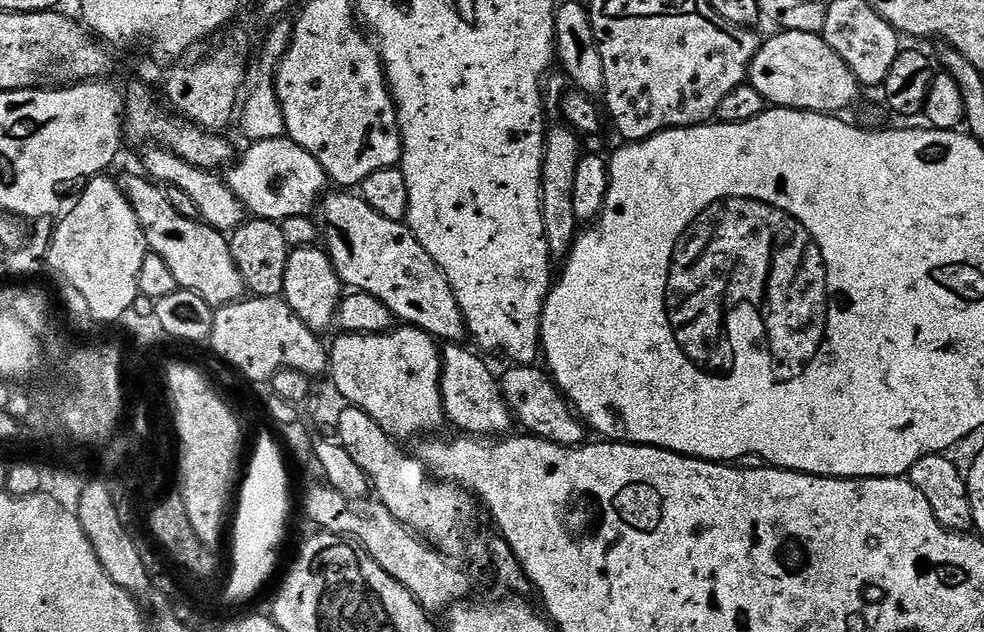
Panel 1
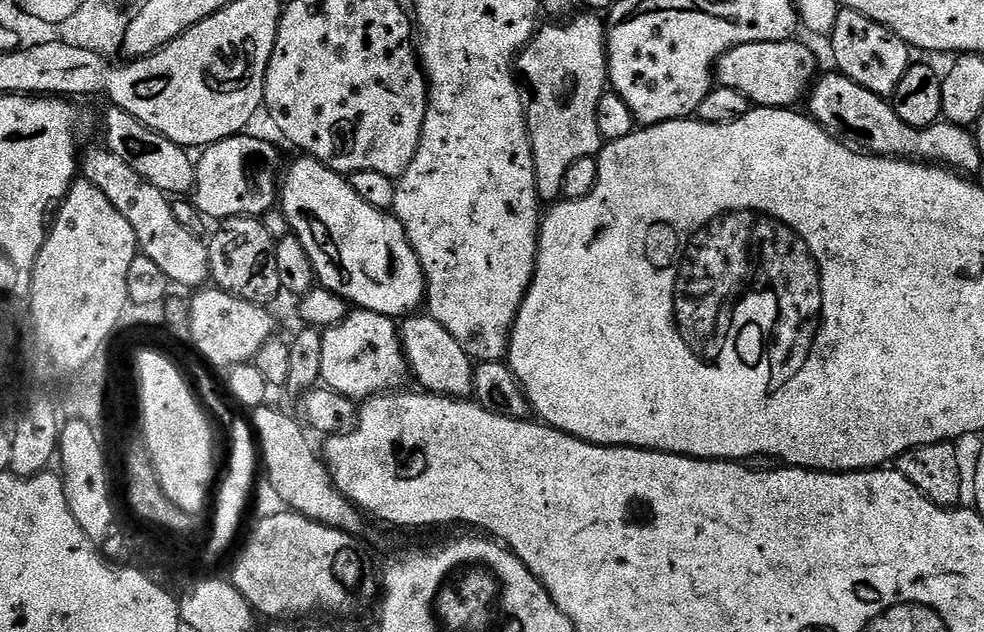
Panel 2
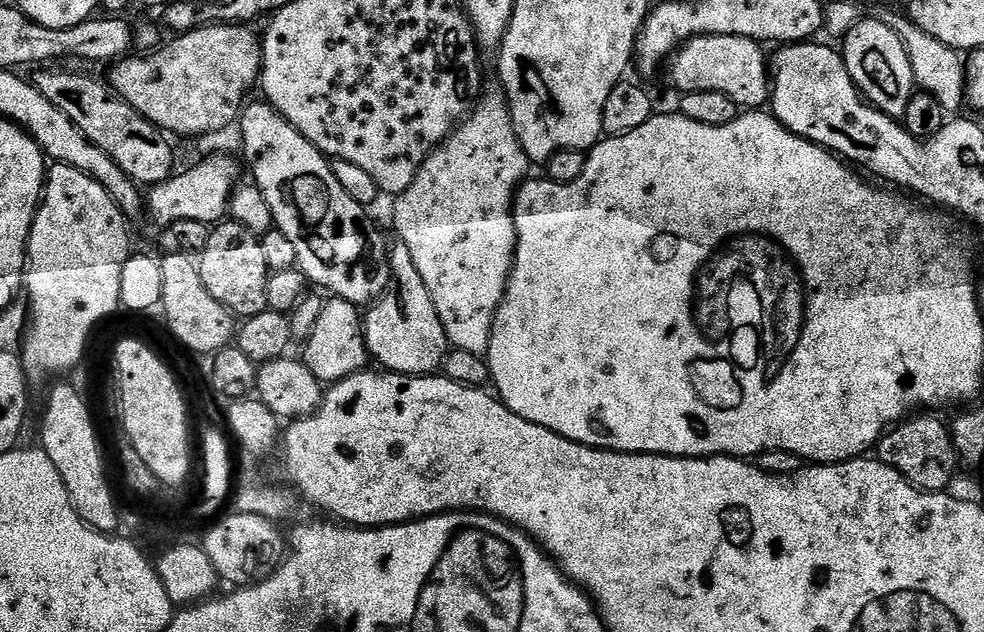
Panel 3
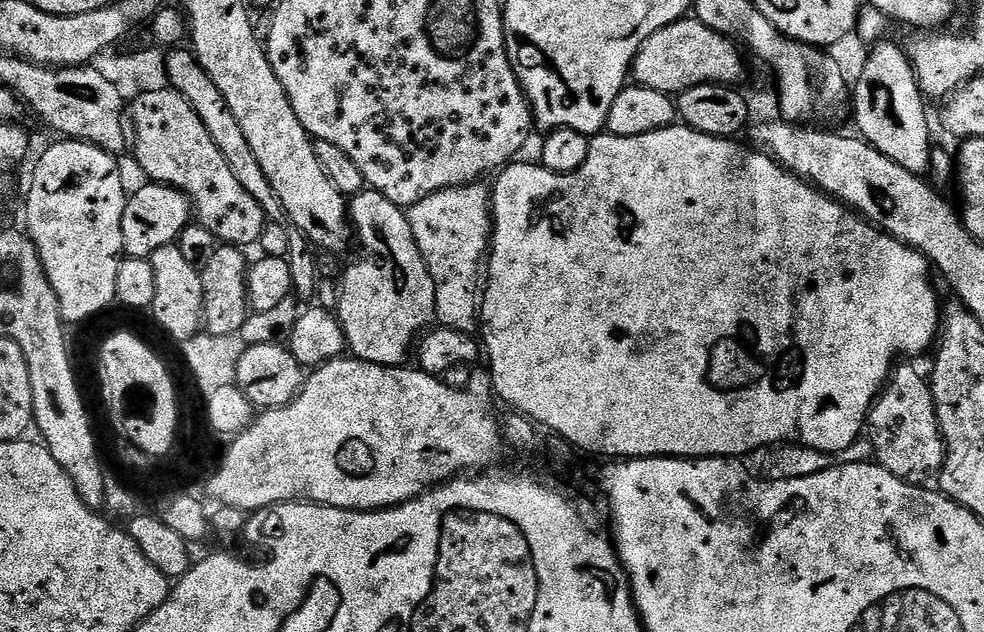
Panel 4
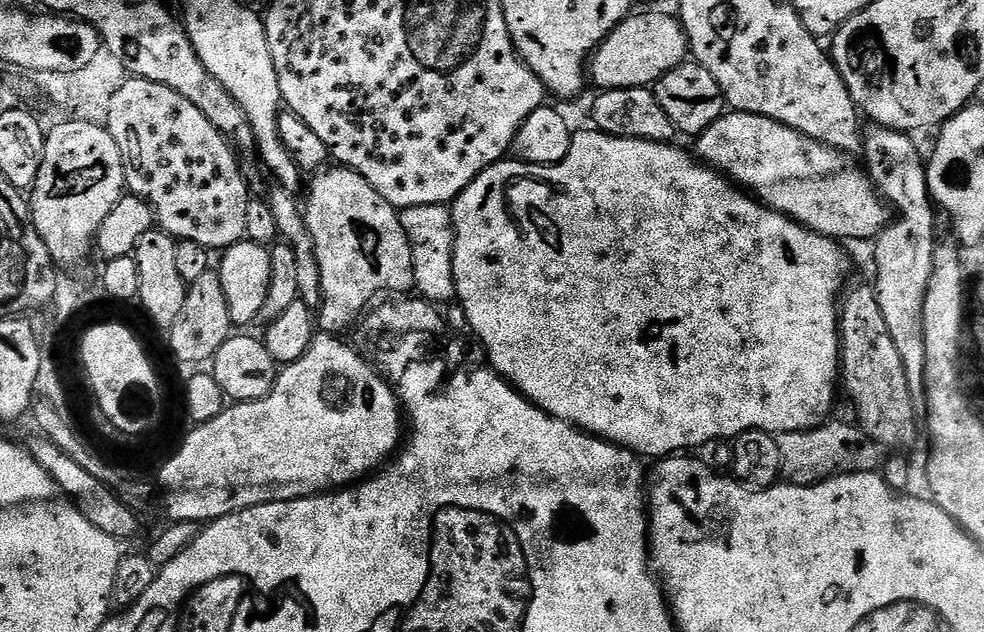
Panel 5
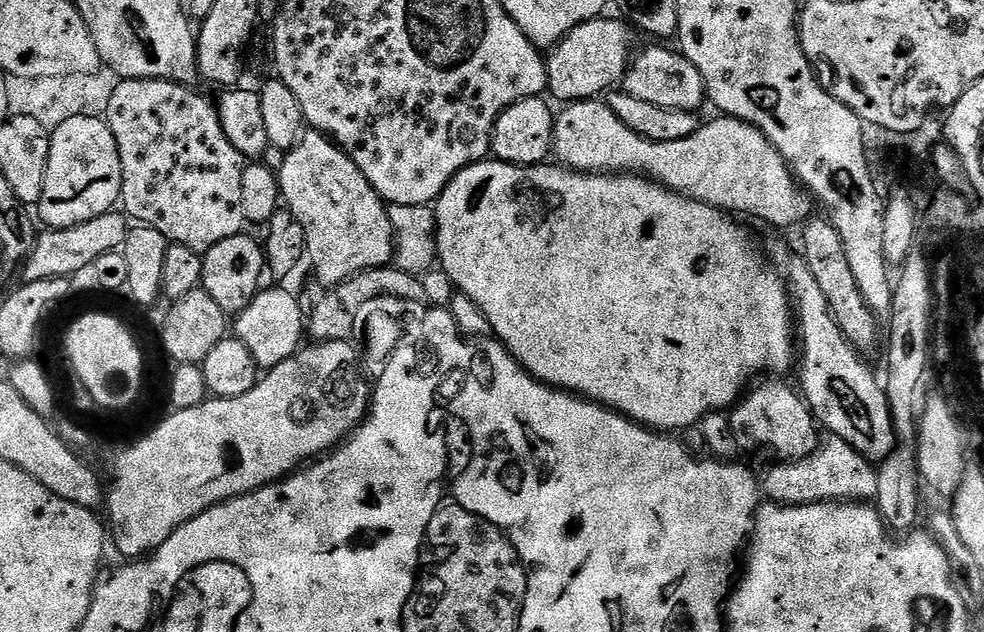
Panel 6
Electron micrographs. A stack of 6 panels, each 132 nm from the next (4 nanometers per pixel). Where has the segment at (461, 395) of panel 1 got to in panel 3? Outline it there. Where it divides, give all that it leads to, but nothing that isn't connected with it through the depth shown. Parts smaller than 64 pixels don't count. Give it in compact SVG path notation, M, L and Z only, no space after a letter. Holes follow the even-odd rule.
M396 242L390 248L392 283L387 292L363 313L364 341L368 355L381 369L400 372L403 376L430 376L441 371L450 345L448 335L434 310L434 298L410 258L410 250Z

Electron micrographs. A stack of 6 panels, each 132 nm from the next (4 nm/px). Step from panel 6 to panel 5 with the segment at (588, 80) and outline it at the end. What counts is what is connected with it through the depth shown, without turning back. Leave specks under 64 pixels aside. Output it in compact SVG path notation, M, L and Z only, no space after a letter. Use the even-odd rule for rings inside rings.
M638 12L628 15L592 53L590 80L597 84L597 89L622 90L655 86L667 72L689 59L688 35L675 15Z

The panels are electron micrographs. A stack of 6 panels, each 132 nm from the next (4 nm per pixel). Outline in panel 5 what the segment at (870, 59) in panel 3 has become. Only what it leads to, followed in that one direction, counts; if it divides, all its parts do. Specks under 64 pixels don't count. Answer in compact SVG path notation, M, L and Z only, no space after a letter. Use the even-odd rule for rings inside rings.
M872 126L863 133L862 136L862 157L864 156L863 163L866 165L868 176L872 179L872 185L876 187L876 191L880 193L881 197L896 212L900 215L900 221L889 223L888 227L876 237L874 247L876 247L876 280L874 279L874 287L876 290L876 297L878 298L878 306L882 306L882 318L886 318L886 326L890 330L890 338L894 338L894 346L898 346L898 354L902 354L902 364L906 370L906 380L910 382L910 394L913 402L916 404L917 409L925 409L927 407L927 396L925 394L924 385L924 371L926 370L926 342L924 341L923 332L923 303L926 302L927 283L930 282L931 272L934 270L934 258L932 255L935 252L935 244L938 235L938 227L936 228L936 216L938 217L937 209L932 203L932 196L928 193L928 170L926 167L925 157L920 157L920 152L916 149L916 144L911 135L906 132L895 132L889 128L881 128L879 126Z

